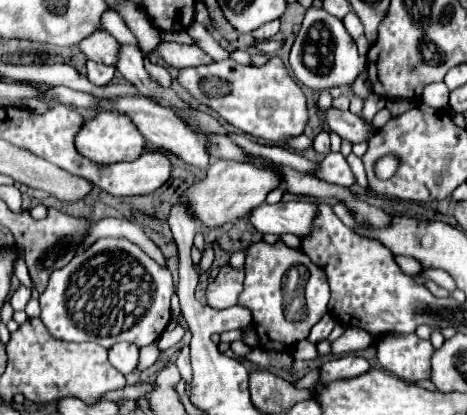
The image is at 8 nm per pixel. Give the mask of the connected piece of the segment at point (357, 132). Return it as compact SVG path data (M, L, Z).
M330 107L324 117L328 127L334 133L338 133L342 139L348 139L350 143L362 143L370 137L368 125L352 111L340 111L336 107Z

